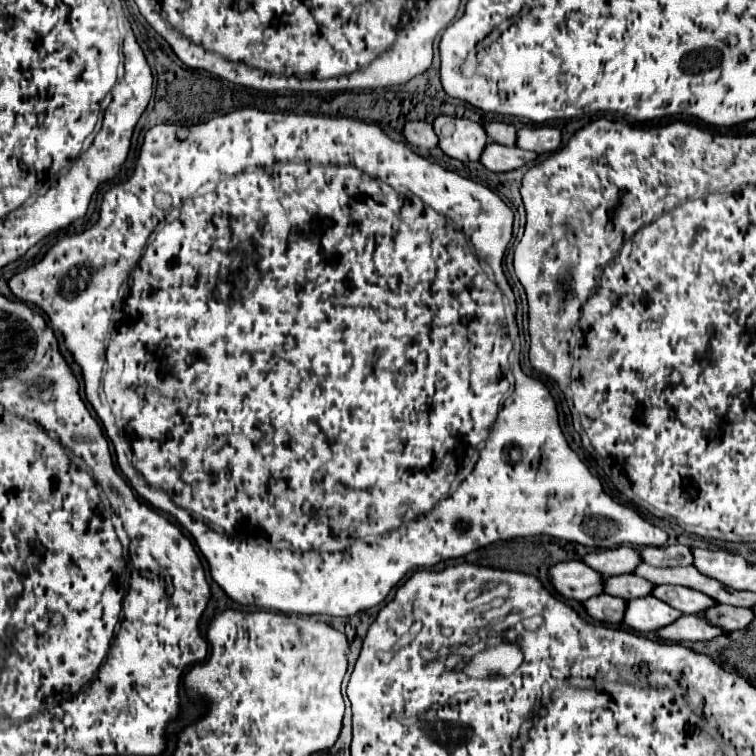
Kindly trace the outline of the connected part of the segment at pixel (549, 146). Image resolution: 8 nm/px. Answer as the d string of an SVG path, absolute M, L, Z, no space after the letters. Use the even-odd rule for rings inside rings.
M521 127L517 129L517 147L533 151L537 155L541 153L553 153L561 145L561 133L553 127Z

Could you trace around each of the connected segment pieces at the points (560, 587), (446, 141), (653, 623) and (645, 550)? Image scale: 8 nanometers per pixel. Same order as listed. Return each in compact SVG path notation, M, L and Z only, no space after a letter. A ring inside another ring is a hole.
M563 561L549 569L551 585L567 599L587 601L603 593L603 577L583 561Z
M441 115L433 121L433 129L437 133L441 151L459 161L479 161L487 145L485 129L469 119L449 119L449 115ZM445 123L453 125L453 131L449 135L443 135Z
M641 597L627 601L625 605L625 617L623 623L635 631L657 631L659 627L665 627L673 621L677 621L681 613L667 603L655 599L655 597Z
M665 545L665 547L641 547L637 549L641 559L653 567L681 567L693 565L689 547L685 545Z

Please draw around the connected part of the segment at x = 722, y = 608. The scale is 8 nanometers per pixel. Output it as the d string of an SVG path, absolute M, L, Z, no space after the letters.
M713 605L713 609L707 609L707 613L699 613L697 617L707 619L711 625L721 627L723 631L735 631L747 627L755 617L751 609L733 607L733 605Z

